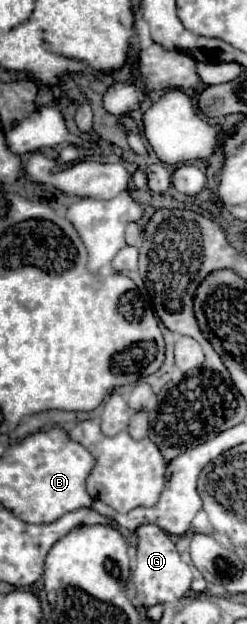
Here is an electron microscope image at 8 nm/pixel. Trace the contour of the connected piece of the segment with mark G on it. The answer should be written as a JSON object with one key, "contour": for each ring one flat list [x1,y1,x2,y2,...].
{"contour":[[140,525,136,529,138,545,136,545,136,569,132,573,132,583,136,595,144,595,144,607,152,607,158,603,172,603,184,597,190,591,192,569,180,559,174,541,156,525]]}

